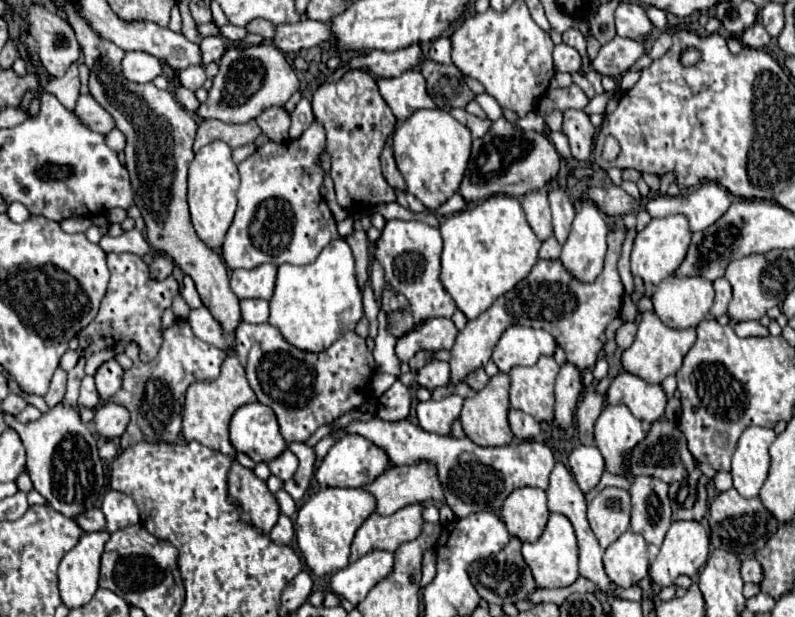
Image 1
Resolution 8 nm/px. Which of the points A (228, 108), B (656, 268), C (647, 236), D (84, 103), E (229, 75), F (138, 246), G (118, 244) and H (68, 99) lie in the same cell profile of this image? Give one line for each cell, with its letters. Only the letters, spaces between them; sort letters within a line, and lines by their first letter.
A E
B C
D
F G
H

